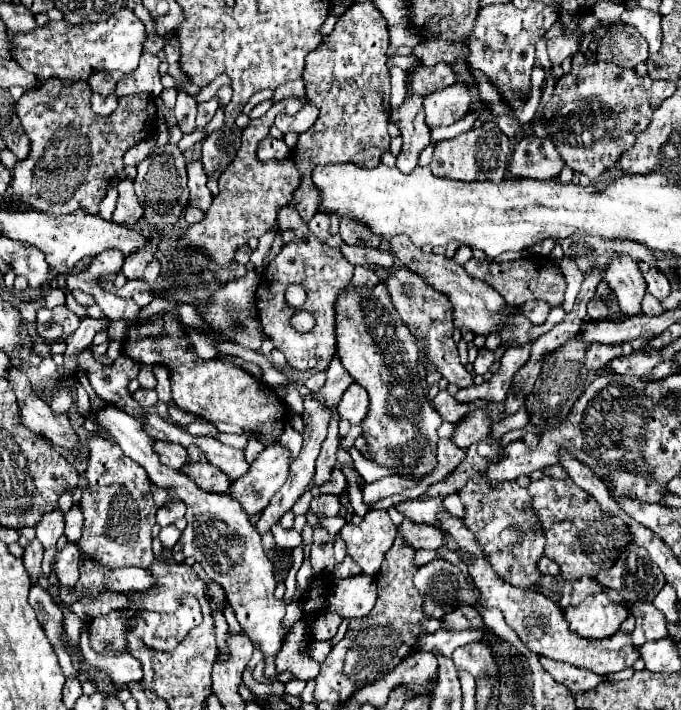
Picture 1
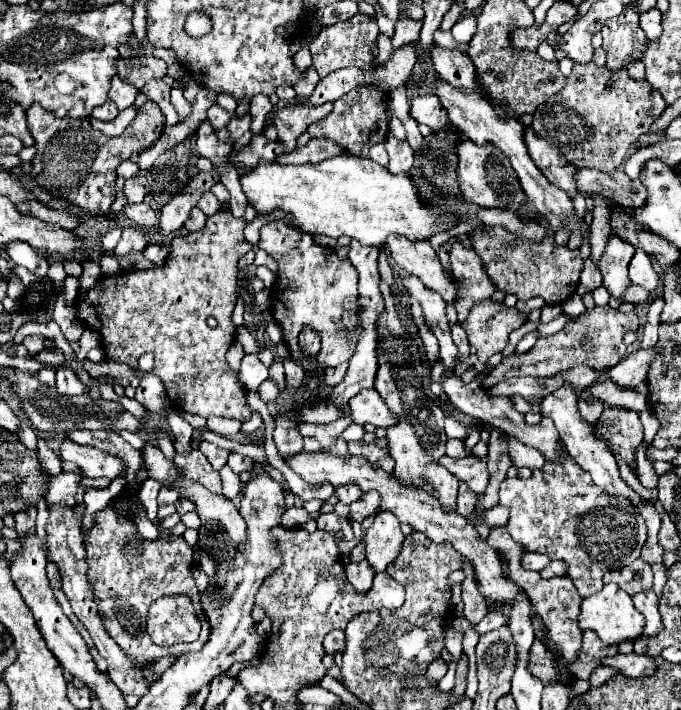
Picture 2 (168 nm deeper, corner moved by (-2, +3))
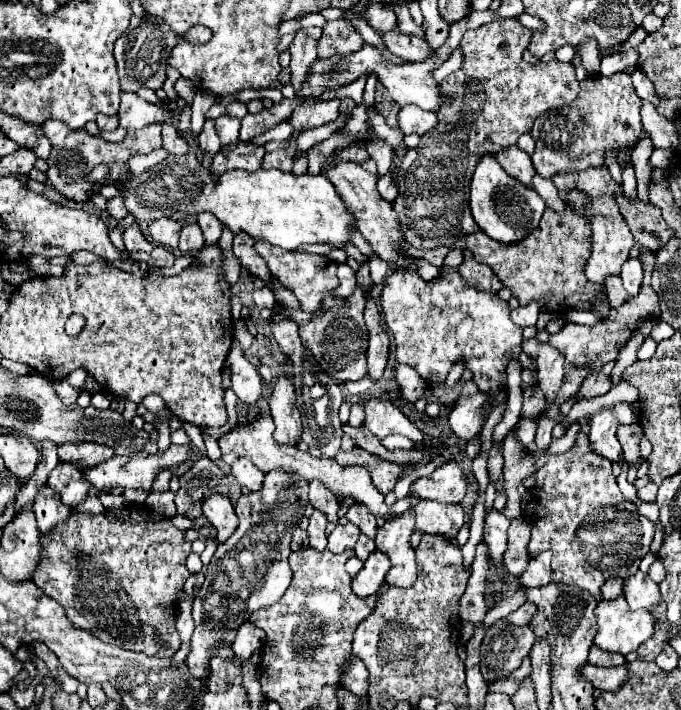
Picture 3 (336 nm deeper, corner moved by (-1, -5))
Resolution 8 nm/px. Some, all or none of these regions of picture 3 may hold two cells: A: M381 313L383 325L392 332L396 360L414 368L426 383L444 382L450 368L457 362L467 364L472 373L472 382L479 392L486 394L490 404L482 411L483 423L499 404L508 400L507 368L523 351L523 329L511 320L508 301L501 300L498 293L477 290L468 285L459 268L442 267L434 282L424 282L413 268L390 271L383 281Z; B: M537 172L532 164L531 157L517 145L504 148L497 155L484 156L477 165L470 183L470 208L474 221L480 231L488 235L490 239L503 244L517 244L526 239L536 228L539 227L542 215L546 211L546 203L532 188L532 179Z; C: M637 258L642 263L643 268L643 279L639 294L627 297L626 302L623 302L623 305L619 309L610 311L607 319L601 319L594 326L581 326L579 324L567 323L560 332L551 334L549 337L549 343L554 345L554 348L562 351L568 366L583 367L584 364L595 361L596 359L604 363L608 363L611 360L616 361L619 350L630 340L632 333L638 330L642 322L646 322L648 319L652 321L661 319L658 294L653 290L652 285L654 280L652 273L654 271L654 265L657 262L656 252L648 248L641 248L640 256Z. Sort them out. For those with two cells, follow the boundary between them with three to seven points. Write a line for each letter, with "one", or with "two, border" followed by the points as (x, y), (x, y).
A: one
B: two, border (494, 155), (493, 157), (497, 163), (507, 173), (531, 187)
C: one

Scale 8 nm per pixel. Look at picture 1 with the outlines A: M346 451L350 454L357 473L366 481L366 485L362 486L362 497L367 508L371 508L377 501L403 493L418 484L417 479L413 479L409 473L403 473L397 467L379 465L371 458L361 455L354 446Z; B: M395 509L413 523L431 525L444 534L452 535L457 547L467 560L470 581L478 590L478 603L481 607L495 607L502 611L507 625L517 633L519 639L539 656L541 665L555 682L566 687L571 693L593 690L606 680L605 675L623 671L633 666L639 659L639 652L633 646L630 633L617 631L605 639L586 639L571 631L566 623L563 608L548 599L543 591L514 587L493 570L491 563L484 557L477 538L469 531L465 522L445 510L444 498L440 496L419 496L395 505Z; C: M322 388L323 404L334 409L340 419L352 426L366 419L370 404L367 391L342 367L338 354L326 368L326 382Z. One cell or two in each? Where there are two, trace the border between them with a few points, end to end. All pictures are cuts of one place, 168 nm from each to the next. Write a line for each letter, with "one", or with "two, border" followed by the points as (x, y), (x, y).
A: two, border (412, 478), (395, 473), (385, 475), (366, 484)
B: two, border (539, 656), (544, 655), (554, 660), (568, 662), (604, 676)
C: two, border (354, 382), (340, 396), (334, 410)

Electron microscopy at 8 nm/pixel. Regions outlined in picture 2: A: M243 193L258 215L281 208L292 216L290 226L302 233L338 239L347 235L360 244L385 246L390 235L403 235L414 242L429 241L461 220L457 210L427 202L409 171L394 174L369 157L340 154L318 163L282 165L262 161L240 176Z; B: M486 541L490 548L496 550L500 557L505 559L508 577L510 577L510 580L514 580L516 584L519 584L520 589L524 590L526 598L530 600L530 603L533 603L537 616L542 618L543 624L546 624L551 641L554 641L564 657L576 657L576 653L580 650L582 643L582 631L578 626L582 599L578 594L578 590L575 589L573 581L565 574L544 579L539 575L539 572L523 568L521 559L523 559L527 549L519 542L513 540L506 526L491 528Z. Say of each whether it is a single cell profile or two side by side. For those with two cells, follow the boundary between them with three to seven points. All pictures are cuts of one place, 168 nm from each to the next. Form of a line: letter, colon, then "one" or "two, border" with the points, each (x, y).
A: one
B: one

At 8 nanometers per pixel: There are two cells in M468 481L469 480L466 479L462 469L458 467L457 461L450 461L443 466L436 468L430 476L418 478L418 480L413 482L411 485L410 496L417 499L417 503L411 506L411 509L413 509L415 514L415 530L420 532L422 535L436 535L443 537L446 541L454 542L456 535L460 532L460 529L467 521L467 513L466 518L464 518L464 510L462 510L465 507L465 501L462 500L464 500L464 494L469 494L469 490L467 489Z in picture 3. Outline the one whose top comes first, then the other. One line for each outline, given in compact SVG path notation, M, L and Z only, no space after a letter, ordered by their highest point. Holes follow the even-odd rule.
M450 461L436 468L430 476L418 478L411 485L410 496L415 499L433 500L441 504L464 504L464 494L468 493L467 483L457 461Z
M417 499L417 503L411 506L415 514L415 530L422 535L436 535L443 537L446 541L454 542L456 535L467 521L467 513L464 518L464 510L462 510L464 507L464 504L441 504L433 500Z

